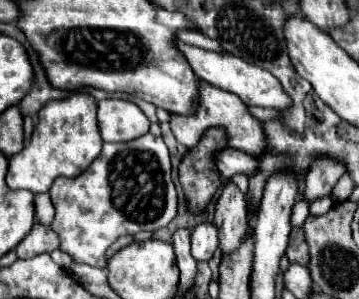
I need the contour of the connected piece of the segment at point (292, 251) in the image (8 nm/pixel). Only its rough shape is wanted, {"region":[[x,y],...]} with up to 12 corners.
{"region":[[303,228],[291,230],[289,262],[307,266],[309,250]]}

